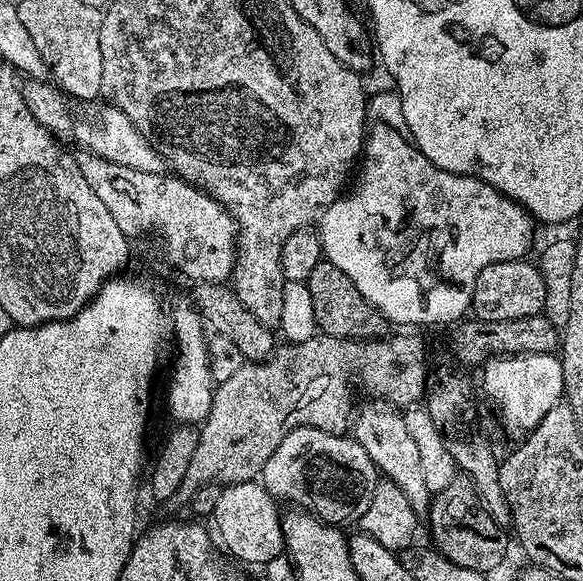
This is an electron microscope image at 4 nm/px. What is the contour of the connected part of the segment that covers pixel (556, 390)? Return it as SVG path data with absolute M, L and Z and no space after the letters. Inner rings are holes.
M524 353L517 357L495 355L482 366L483 393L495 404L503 429L514 439L531 433L553 406L564 400L563 362L555 353Z

